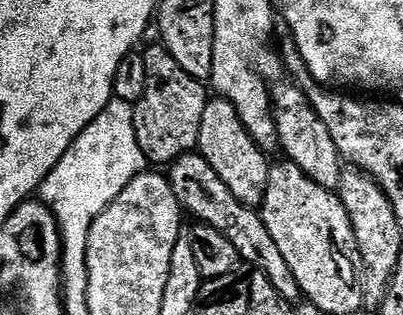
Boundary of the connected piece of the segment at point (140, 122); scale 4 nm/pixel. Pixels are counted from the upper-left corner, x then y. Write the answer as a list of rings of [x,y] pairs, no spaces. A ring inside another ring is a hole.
[[[154,43],[142,49],[147,81],[145,94],[141,94],[139,101],[133,105],[133,130],[137,130],[137,146],[141,146],[148,162],[155,166],[170,166],[177,158],[198,149],[201,118],[205,115],[209,92],[204,81],[195,80],[177,66],[177,58],[173,58],[162,43]]]

